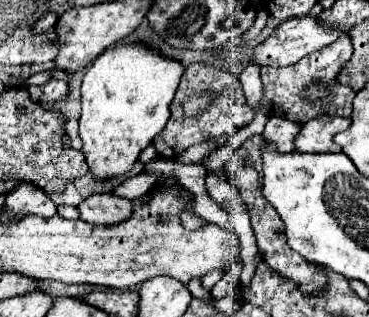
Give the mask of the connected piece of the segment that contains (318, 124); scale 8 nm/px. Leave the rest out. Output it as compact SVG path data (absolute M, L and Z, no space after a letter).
M321 116L303 124L295 146L299 152L341 152L333 142L337 132L343 132L351 126L351 118L341 116Z

